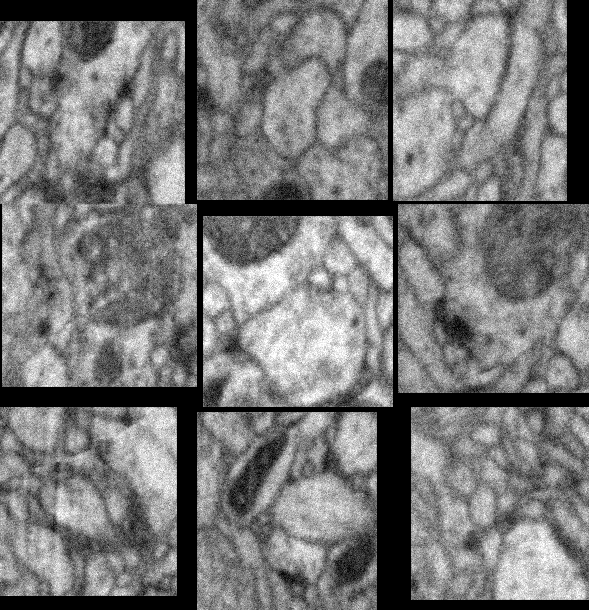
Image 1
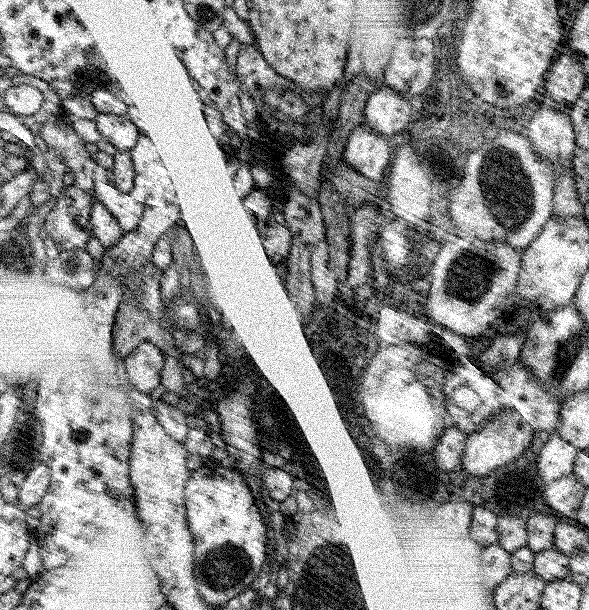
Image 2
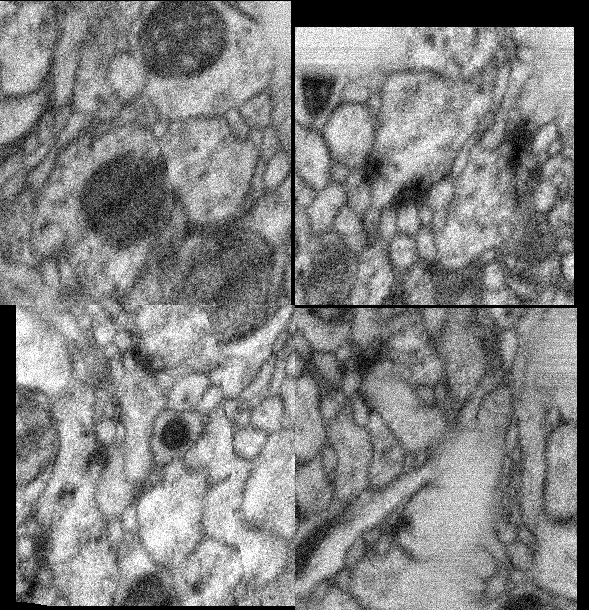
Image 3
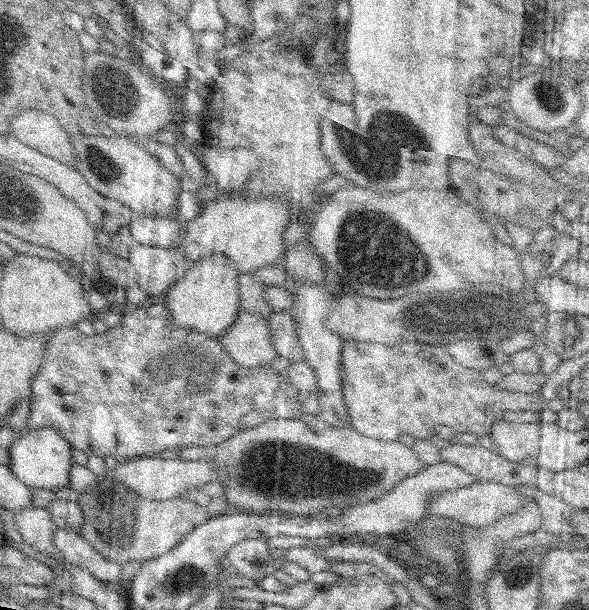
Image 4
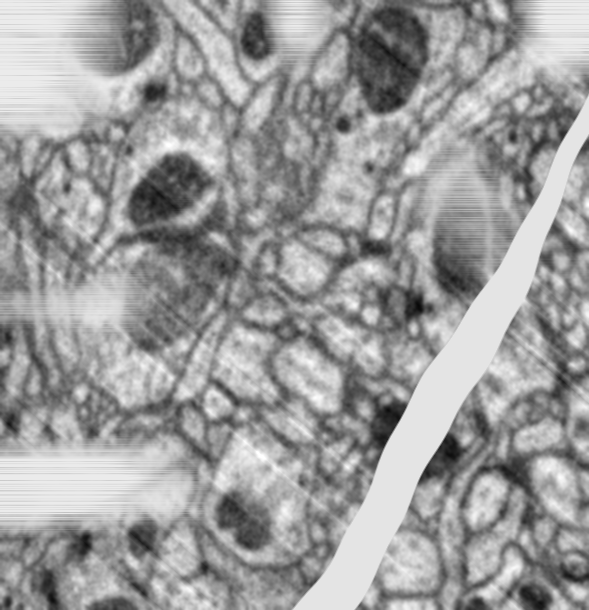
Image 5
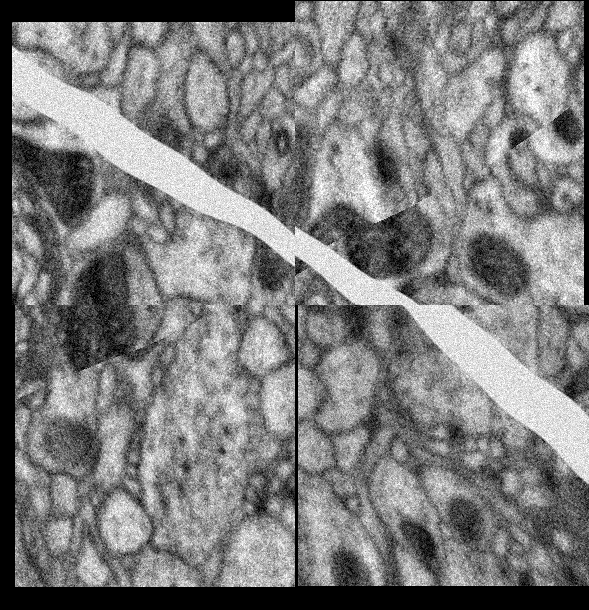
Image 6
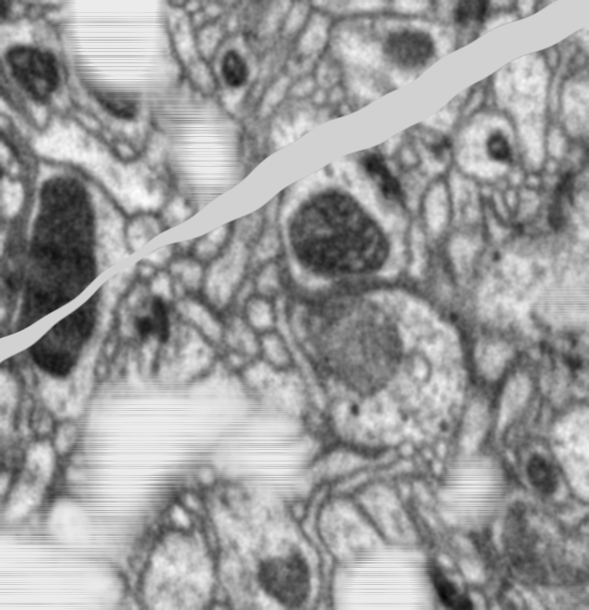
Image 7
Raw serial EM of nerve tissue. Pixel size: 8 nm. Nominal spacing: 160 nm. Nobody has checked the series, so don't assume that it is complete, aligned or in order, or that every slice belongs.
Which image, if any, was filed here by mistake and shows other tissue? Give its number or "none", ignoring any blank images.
2

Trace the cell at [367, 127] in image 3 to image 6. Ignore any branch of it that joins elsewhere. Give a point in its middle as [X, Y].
[206, 102]

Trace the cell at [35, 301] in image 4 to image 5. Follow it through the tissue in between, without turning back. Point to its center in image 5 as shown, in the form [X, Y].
[405, 562]

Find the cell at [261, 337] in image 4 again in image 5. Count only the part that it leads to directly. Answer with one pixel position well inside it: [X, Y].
[360, 347]

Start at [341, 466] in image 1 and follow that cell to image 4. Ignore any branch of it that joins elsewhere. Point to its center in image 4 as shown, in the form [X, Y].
[42, 459]

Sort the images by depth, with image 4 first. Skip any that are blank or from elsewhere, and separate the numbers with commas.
4, 6, 7, 5, 1, 3

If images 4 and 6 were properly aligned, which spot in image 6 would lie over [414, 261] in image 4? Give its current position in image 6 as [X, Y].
[338, 219]

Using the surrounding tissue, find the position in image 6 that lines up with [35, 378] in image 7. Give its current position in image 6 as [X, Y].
[104, 379]

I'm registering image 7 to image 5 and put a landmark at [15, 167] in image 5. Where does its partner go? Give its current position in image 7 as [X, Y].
[508, 197]

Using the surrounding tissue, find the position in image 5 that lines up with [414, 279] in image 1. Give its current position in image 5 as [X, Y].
[69, 327]

